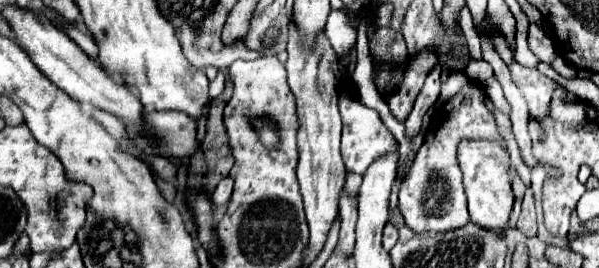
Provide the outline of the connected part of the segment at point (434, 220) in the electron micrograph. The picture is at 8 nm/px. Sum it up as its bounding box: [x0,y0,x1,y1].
[399,84,505,232]

